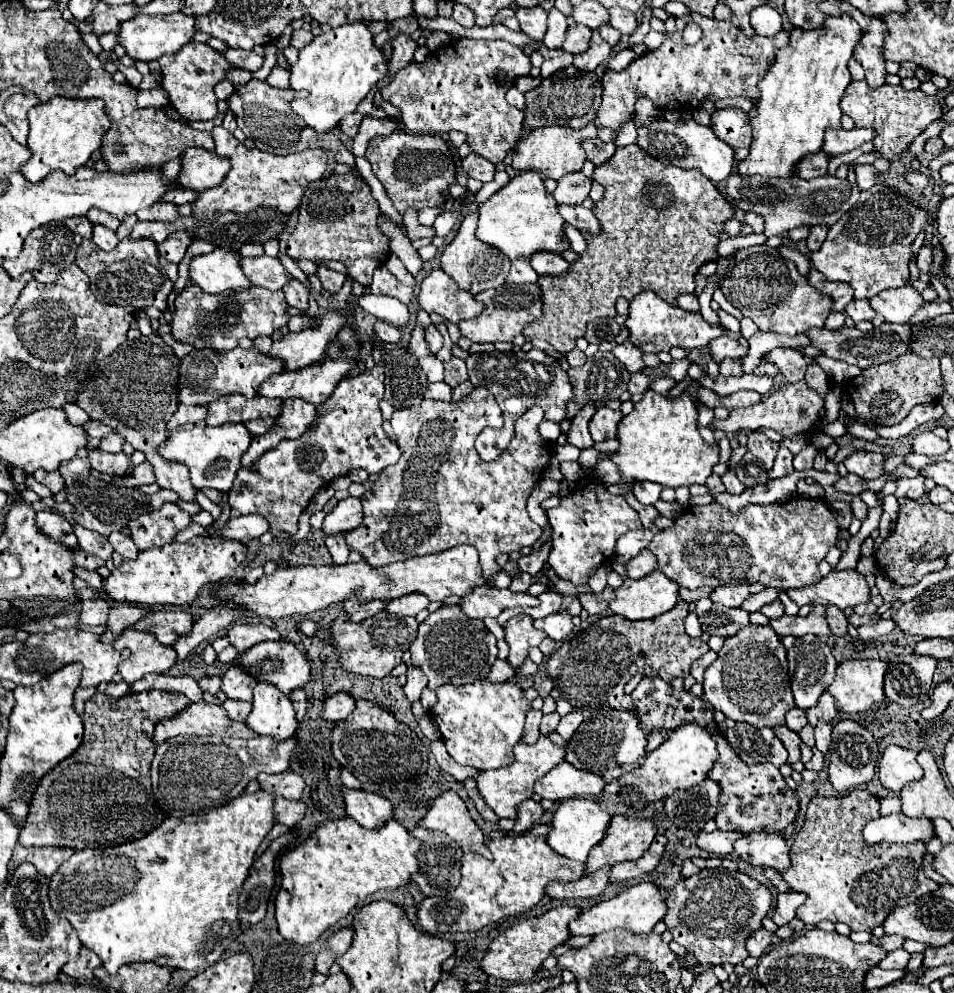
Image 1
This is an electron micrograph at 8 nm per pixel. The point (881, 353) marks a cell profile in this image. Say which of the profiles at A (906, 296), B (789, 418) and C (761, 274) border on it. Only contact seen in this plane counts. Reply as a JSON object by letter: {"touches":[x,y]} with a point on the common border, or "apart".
{"A":{"touches":[897,323]},"B":"apart","C":{"touches":[815,328]}}

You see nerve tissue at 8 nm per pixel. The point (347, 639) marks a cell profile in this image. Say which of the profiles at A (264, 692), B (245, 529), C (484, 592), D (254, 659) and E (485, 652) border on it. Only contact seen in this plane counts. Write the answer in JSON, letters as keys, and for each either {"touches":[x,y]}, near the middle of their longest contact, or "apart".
{"A":"apart","B":"apart","C":"apart","D":"apart","E":{"touches":[415,637]}}

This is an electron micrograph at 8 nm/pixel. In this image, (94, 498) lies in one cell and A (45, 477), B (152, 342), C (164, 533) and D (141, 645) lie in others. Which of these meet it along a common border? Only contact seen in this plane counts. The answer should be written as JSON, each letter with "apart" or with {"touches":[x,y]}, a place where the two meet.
{"A":{"touches":[63,478]},"B":{"touches":[173,491]},"C":{"touches":[151,510]},"D":"apart"}

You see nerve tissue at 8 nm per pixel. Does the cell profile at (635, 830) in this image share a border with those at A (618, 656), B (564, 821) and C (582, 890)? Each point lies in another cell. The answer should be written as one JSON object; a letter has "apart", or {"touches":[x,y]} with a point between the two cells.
{"A":"apart","B":{"touches":[600,841]},"C":{"touches":[599,868]}}

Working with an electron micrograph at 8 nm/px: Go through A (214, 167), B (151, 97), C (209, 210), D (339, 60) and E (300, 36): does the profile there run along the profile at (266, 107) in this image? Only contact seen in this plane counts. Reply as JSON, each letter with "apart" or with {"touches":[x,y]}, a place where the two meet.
{"A":"apart","B":"apart","C":{"touches":[293,152]},"D":{"touches":[302,119]},"E":"apart"}

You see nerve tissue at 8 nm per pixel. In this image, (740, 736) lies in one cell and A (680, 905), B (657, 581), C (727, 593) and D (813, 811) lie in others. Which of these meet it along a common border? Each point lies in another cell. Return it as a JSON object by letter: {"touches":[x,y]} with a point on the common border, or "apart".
{"A":"apart","B":"apart","C":"apart","D":"apart"}

